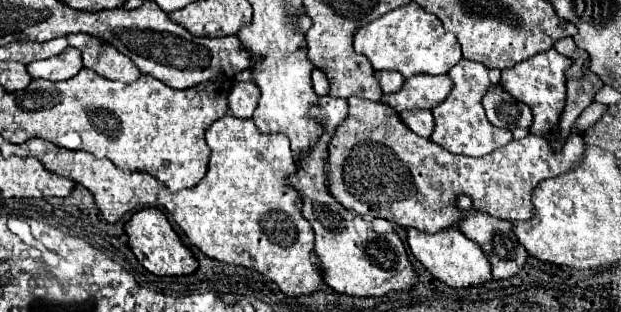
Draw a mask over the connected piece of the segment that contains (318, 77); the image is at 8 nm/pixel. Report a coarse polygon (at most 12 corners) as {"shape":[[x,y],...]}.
{"shape":[[313,70],[313,90],[317,96],[329,92],[329,82],[321,70]]}

